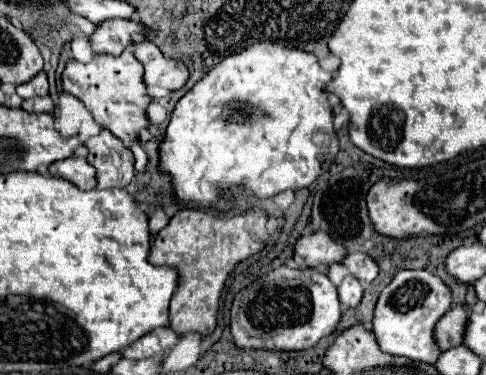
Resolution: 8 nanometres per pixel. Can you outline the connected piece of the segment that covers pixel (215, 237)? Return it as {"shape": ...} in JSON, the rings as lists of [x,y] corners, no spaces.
{"shape":[[[203,208],[179,210],[171,222],[155,236],[149,260],[155,266],[175,266],[179,270],[179,288],[171,300],[171,330],[177,334],[197,332],[207,336],[217,326],[217,310],[225,280],[233,268],[257,256],[267,245],[269,233],[265,228],[267,212],[261,208],[251,208],[245,214],[235,216],[215,216]]]}

